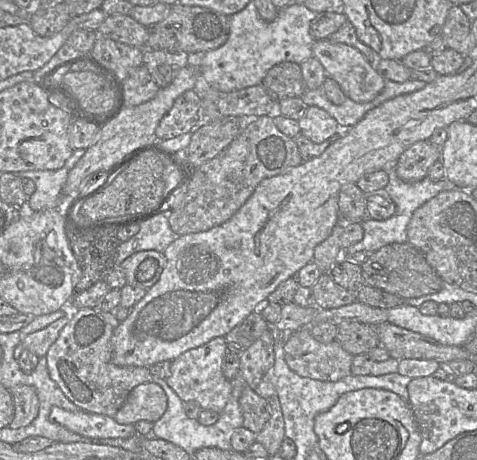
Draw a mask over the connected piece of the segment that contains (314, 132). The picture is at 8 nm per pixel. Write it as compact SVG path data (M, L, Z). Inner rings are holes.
M308 106L298 123L300 133L317 144L345 132L327 111L317 106Z

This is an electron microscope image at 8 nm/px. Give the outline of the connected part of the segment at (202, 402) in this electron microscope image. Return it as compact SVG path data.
M215 337L171 361L171 375L165 380L184 402L194 402L202 409L222 413L232 393L232 382L223 373L223 360L227 352L225 338Z

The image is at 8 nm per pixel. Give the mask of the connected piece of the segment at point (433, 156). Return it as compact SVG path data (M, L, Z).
M429 140L412 144L399 157L396 173L405 182L417 182L428 176L429 168L440 160L441 148Z

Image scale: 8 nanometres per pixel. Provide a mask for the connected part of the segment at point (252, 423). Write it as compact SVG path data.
M245 385L239 404L243 415L243 426L255 434L260 432L271 416L269 403L250 386Z

